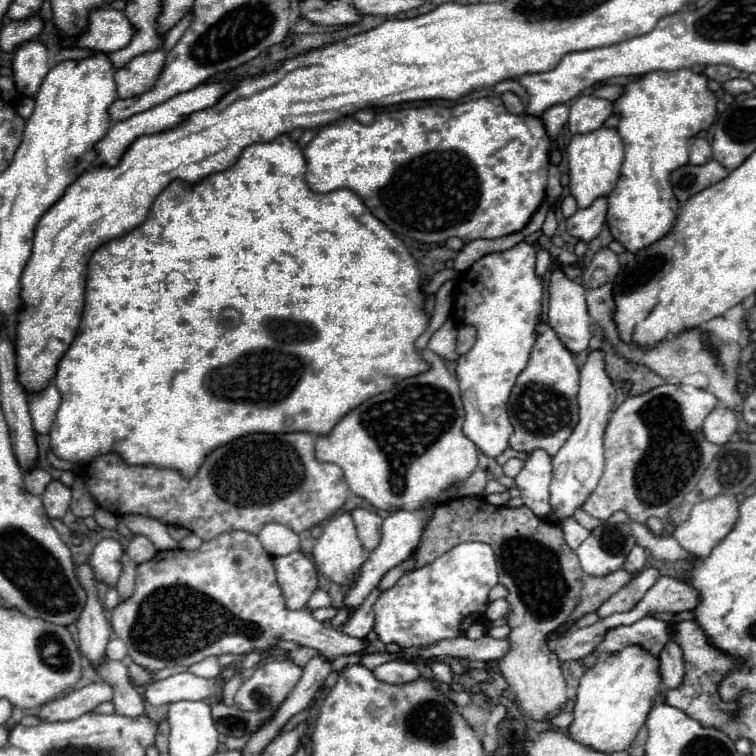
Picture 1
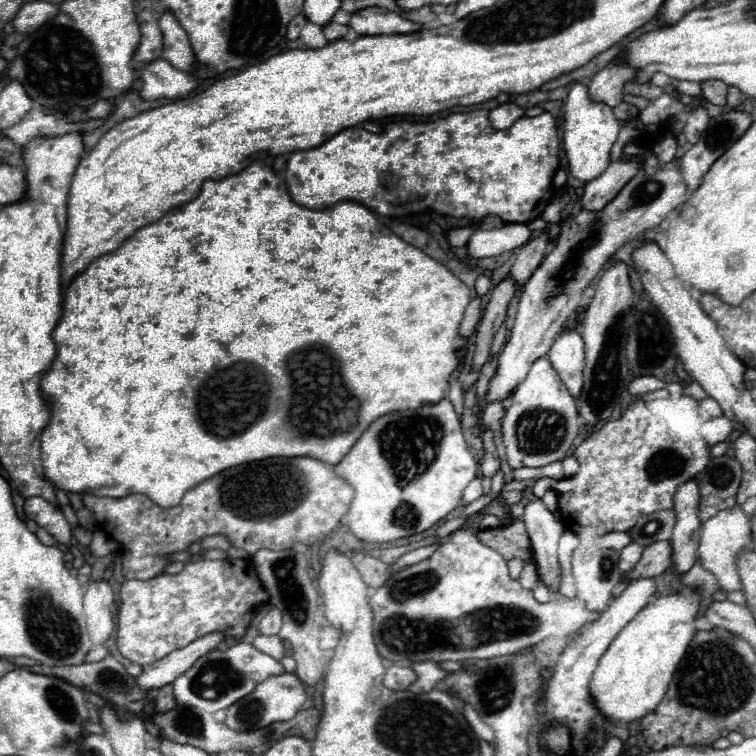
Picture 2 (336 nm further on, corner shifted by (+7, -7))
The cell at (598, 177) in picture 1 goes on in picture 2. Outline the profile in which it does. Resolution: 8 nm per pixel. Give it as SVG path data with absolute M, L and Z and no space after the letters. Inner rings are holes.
M576 82L570 88L570 94L564 102L564 136L562 136L566 158L574 178L582 182L594 180L596 176L600 176L600 172L604 172L604 168L610 162L614 162L610 157L610 148L618 138L618 130L620 122L612 114L612 108L608 108L608 104L596 104L594 100L590 100L588 88Z

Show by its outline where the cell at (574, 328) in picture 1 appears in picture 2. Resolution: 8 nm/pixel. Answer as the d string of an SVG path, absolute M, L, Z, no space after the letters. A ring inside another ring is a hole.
M558 336L548 352L548 360L560 374L568 392L578 398L584 384L584 342L582 336Z

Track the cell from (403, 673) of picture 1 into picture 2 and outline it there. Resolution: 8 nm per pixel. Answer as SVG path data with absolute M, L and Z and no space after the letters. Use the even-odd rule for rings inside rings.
M388 666L384 676L384 686L390 690L406 690L412 682L416 682L416 672L408 666Z

